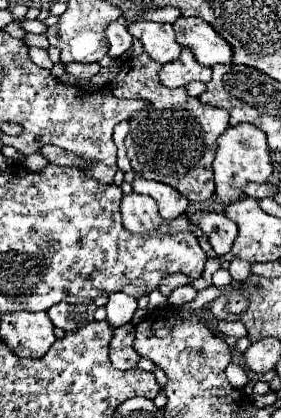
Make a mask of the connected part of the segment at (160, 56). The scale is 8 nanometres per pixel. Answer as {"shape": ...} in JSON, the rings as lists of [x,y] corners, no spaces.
{"shape":[[[136,21],[130,23],[128,31],[144,45],[144,51],[158,63],[176,61],[180,57],[182,47],[174,37],[174,27],[170,23],[154,23],[154,21]]]}

